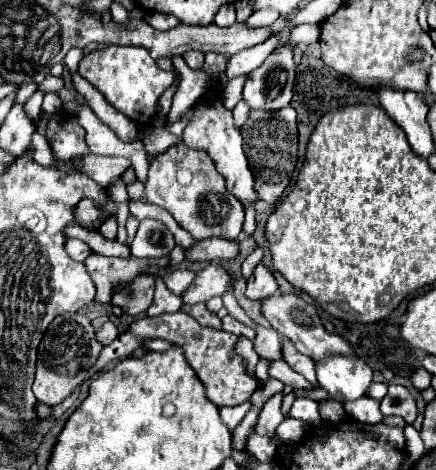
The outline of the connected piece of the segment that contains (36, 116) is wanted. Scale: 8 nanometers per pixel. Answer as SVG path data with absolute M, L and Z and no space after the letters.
M35 92L25 104L23 104L23 110L25 110L25 114L27 114L27 118L37 126L39 122L41 122L41 118L43 118L43 114L41 114L41 102L43 102L43 92Z

